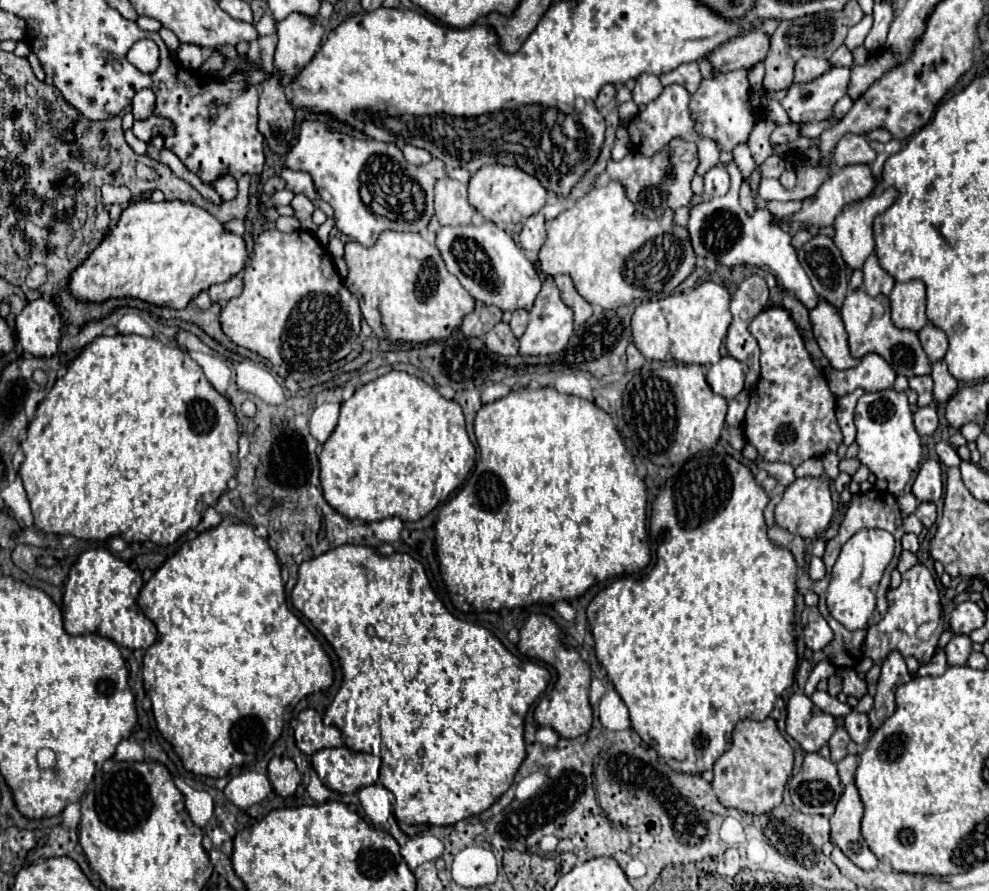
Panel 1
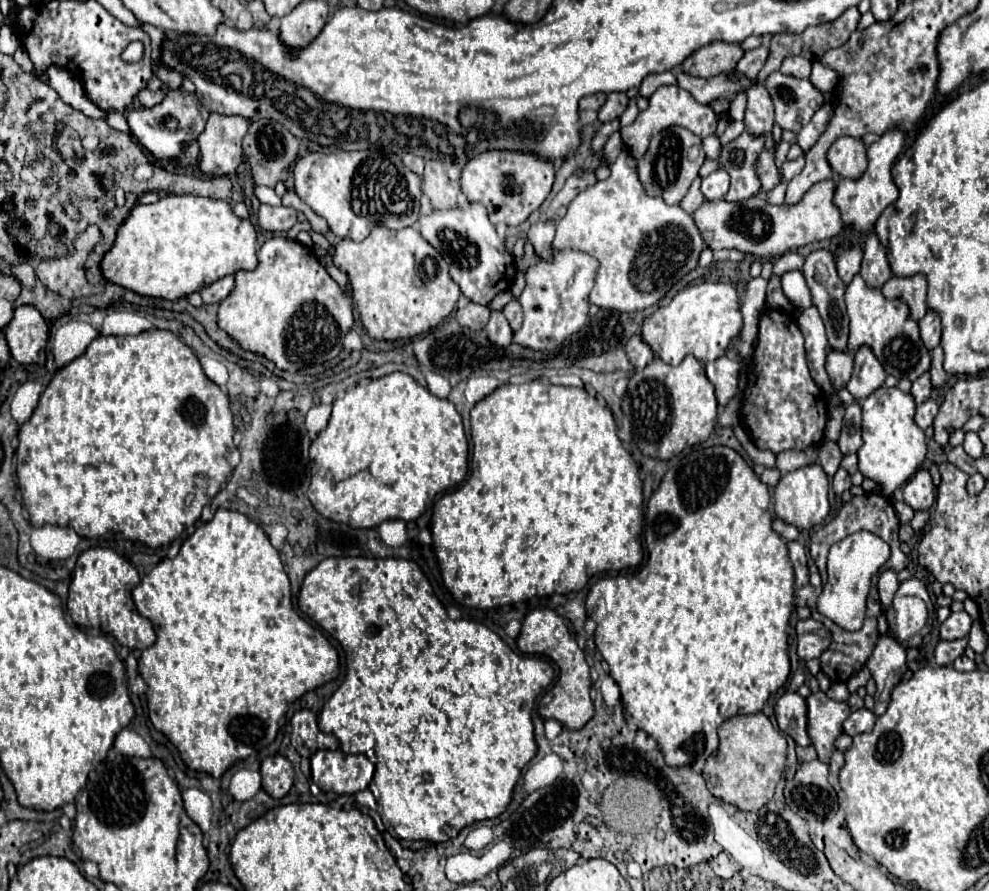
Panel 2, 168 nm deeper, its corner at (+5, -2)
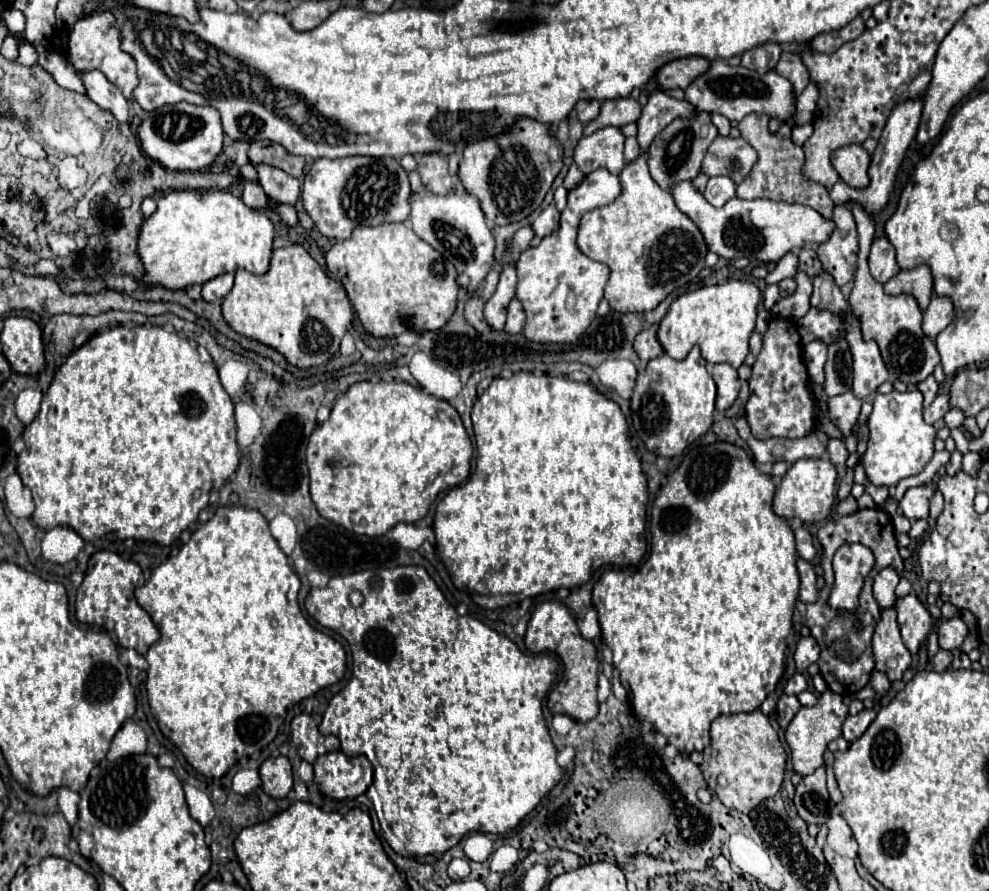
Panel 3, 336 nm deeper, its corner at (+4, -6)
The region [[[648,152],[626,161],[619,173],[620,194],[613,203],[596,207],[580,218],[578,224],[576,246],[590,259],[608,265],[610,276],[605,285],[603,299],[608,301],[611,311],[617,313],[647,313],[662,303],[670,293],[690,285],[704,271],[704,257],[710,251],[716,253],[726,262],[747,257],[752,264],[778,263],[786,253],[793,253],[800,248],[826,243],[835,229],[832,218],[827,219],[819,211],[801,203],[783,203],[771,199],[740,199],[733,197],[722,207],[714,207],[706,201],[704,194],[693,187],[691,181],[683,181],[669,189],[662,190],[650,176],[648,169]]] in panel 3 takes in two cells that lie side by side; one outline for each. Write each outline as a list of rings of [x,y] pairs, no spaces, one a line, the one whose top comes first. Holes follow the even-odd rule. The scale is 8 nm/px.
[[[648,152],[638,157],[638,159],[626,161],[622,172],[619,173],[621,190],[617,199],[614,199],[613,203],[609,203],[609,205],[596,207],[594,210],[590,210],[586,214],[582,215],[577,229],[576,246],[578,246],[578,250],[584,253],[587,257],[590,257],[590,259],[594,259],[594,261],[599,261],[600,263],[608,265],[608,268],[610,269],[610,276],[605,285],[603,299],[608,301],[611,311],[617,311],[617,313],[647,313],[648,311],[652,311],[652,309],[655,309],[657,305],[662,303],[662,301],[664,301],[670,293],[680,287],[686,287],[687,285],[685,283],[690,285],[692,281],[696,281],[696,278],[702,275],[702,273],[700,273],[700,269],[704,271],[704,257],[706,257],[709,252],[700,229],[696,227],[695,223],[692,222],[688,216],[684,215],[684,213],[678,209],[676,203],[674,203],[672,195],[670,195],[670,192],[662,190],[662,188],[654,182],[654,179],[652,179],[649,173],[647,159]]]
[[[683,181],[669,189],[678,209],[688,216],[702,232],[707,249],[726,262],[747,257],[752,264],[778,263],[786,253],[800,248],[826,243],[835,229],[832,218],[827,219],[819,211],[801,203],[783,203],[771,199],[740,199],[733,197],[722,207],[714,207],[704,194],[693,187],[691,181]]]

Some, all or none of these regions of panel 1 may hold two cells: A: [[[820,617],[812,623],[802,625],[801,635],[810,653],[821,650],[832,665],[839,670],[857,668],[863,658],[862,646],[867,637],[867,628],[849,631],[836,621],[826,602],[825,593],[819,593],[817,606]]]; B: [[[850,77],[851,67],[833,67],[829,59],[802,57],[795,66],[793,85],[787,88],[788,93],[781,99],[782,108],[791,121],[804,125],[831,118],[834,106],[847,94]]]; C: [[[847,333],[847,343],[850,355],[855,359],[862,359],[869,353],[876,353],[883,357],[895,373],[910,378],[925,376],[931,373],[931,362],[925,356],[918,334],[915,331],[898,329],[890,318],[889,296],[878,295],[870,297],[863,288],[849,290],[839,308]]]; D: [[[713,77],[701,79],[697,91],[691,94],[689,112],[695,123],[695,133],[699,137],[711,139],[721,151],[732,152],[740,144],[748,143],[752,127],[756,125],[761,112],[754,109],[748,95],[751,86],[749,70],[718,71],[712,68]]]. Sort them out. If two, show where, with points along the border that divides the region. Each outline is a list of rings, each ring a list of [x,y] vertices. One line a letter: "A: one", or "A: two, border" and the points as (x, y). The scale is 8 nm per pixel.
A: two, border (823, 615), (832, 631), (832, 638), (828, 644), (820, 649)
B: two, border (833, 67), (809, 82), (793, 84)
C: one
D: one

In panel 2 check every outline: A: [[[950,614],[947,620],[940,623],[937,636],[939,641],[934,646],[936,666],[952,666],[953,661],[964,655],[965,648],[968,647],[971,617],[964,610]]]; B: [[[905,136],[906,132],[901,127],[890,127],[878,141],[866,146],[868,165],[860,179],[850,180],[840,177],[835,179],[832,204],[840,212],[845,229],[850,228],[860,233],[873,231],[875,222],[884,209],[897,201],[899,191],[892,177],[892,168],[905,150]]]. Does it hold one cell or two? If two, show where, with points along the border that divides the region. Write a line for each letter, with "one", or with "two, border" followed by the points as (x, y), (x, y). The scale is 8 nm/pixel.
A: two, border (967, 638), (953, 640), (939, 639)
B: one

